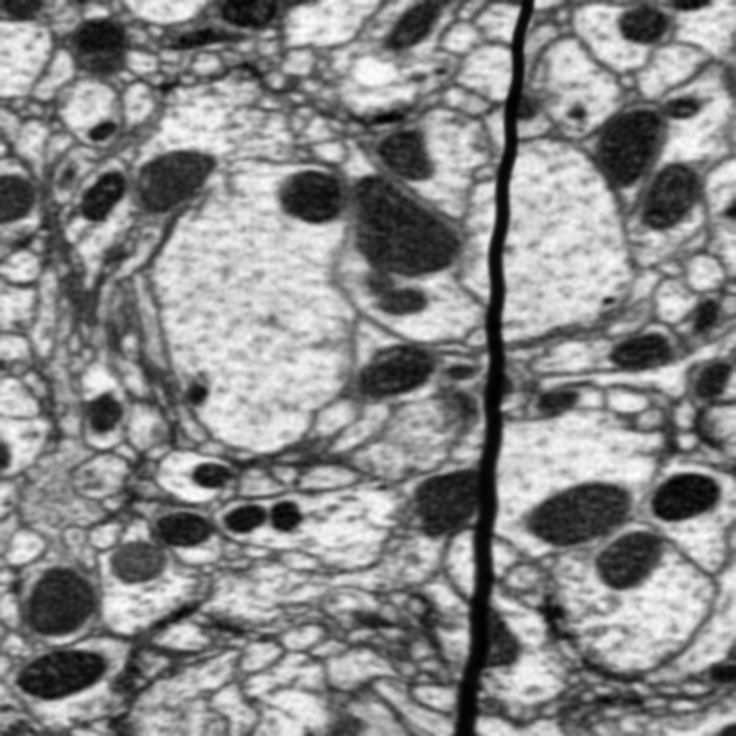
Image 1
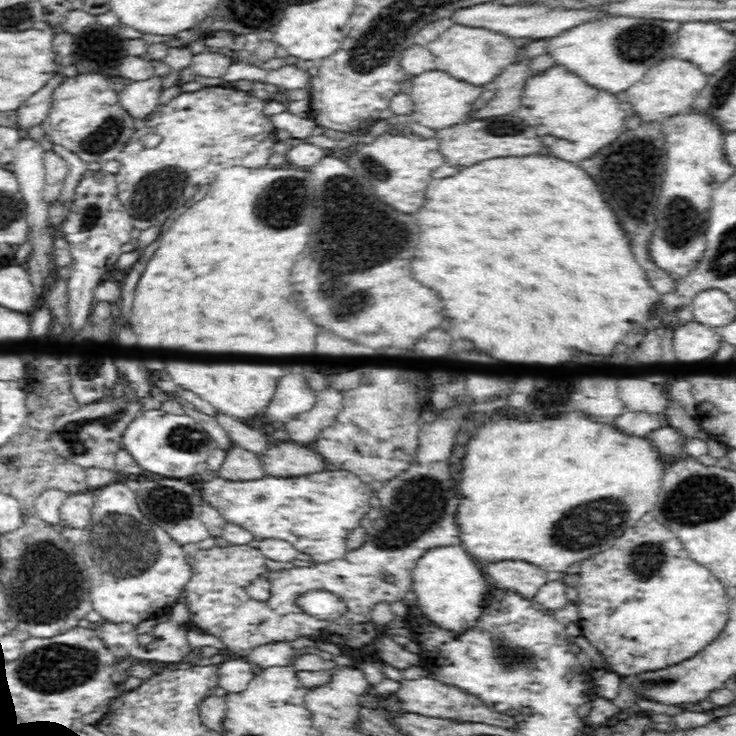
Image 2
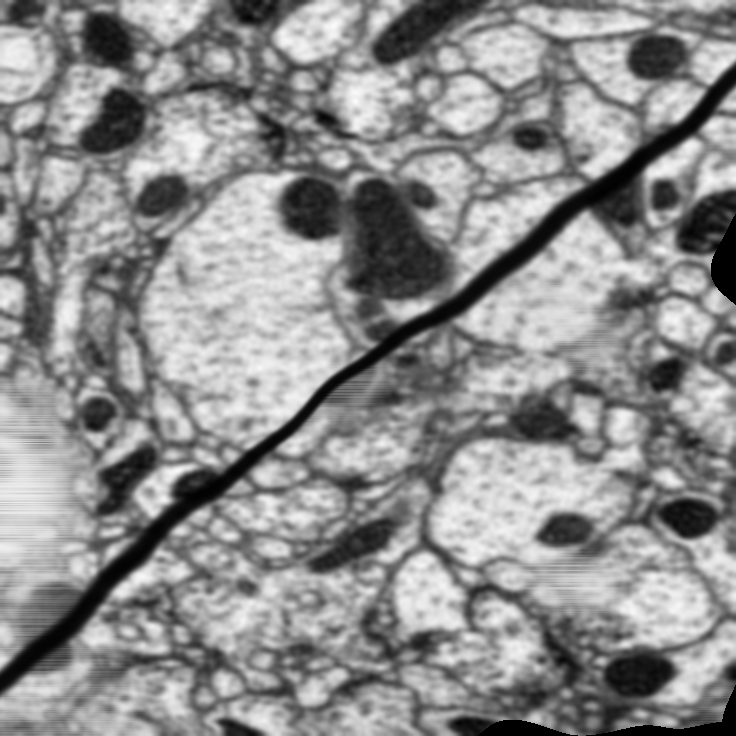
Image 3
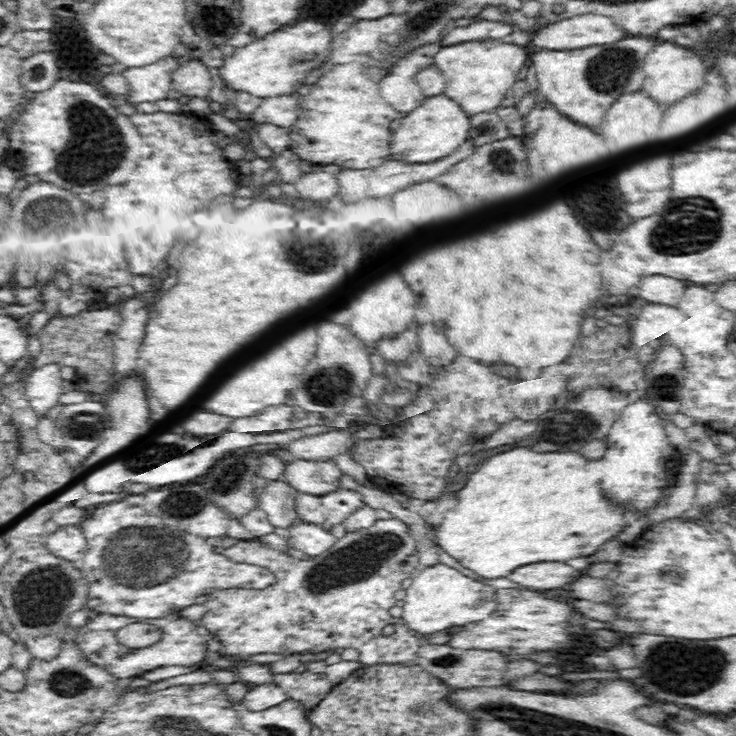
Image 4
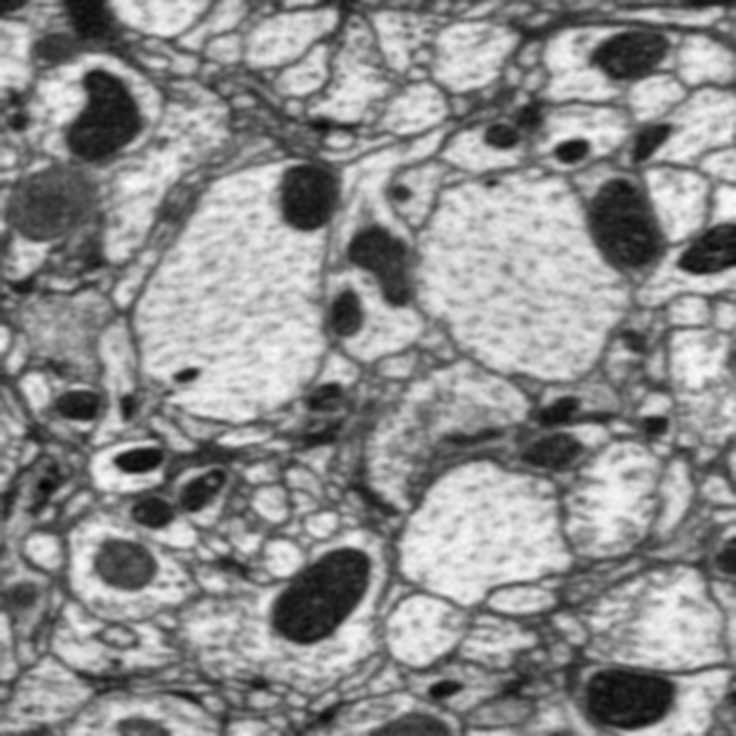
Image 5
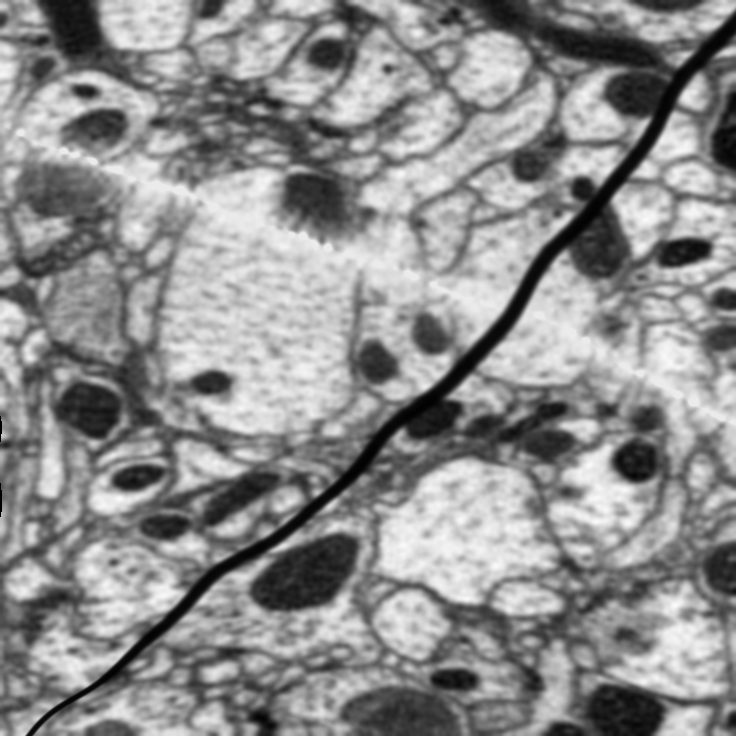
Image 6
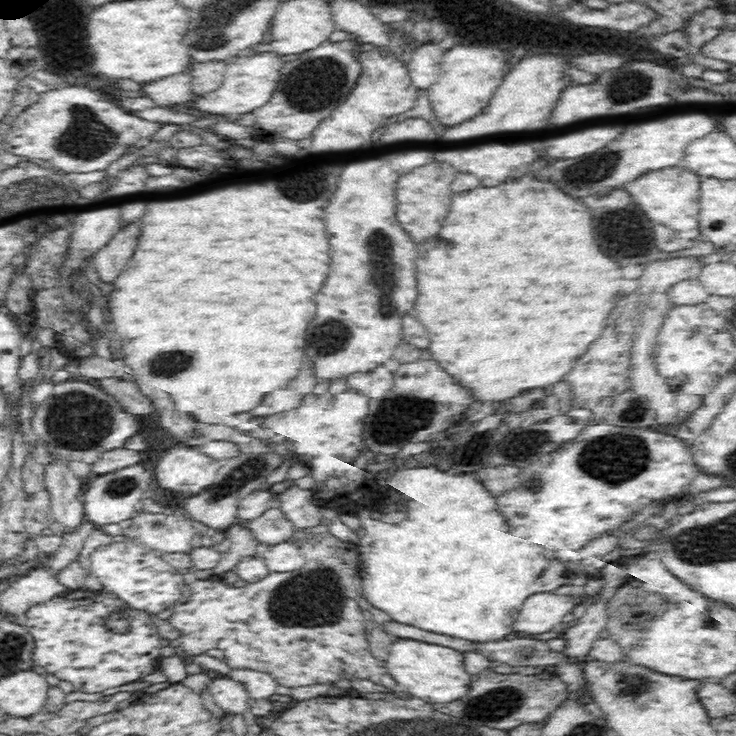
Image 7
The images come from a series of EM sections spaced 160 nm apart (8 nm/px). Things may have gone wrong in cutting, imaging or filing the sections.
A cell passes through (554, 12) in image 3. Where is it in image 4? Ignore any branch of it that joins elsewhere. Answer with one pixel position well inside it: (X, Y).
(581, 32)

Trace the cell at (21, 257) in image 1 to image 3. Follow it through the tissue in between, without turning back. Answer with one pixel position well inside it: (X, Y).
(8, 294)

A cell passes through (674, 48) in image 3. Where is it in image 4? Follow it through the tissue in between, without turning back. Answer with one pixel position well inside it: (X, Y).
(582, 85)

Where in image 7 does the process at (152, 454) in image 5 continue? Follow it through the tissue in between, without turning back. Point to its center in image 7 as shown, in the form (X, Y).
(116, 498)

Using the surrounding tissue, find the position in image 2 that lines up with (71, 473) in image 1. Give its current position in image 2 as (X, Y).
(52, 433)

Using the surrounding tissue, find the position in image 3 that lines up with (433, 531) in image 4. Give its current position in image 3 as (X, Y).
(403, 529)

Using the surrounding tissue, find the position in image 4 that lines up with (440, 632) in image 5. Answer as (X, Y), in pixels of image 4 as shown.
(457, 611)

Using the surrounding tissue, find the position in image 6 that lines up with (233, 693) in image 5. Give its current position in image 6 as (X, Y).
(206, 662)

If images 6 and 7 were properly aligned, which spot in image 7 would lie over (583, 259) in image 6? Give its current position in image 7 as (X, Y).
(613, 235)

